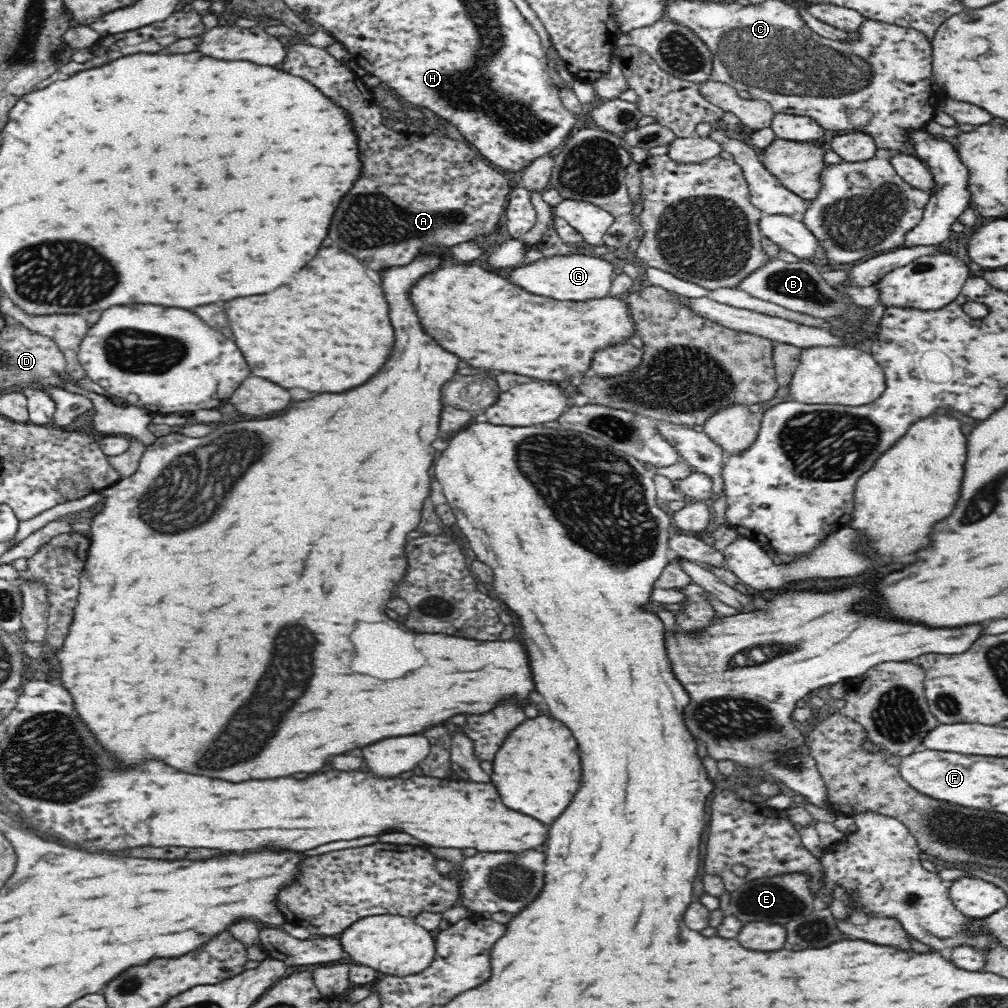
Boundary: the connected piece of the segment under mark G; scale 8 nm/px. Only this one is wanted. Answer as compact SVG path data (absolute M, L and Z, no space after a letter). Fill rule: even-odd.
M575 253L570 256L540 258L532 264L522 264L512 270L508 278L514 284L538 296L554 298L554 300L570 300L571 303L586 303L586 300L600 300L609 296L616 276L614 266L610 262Z

